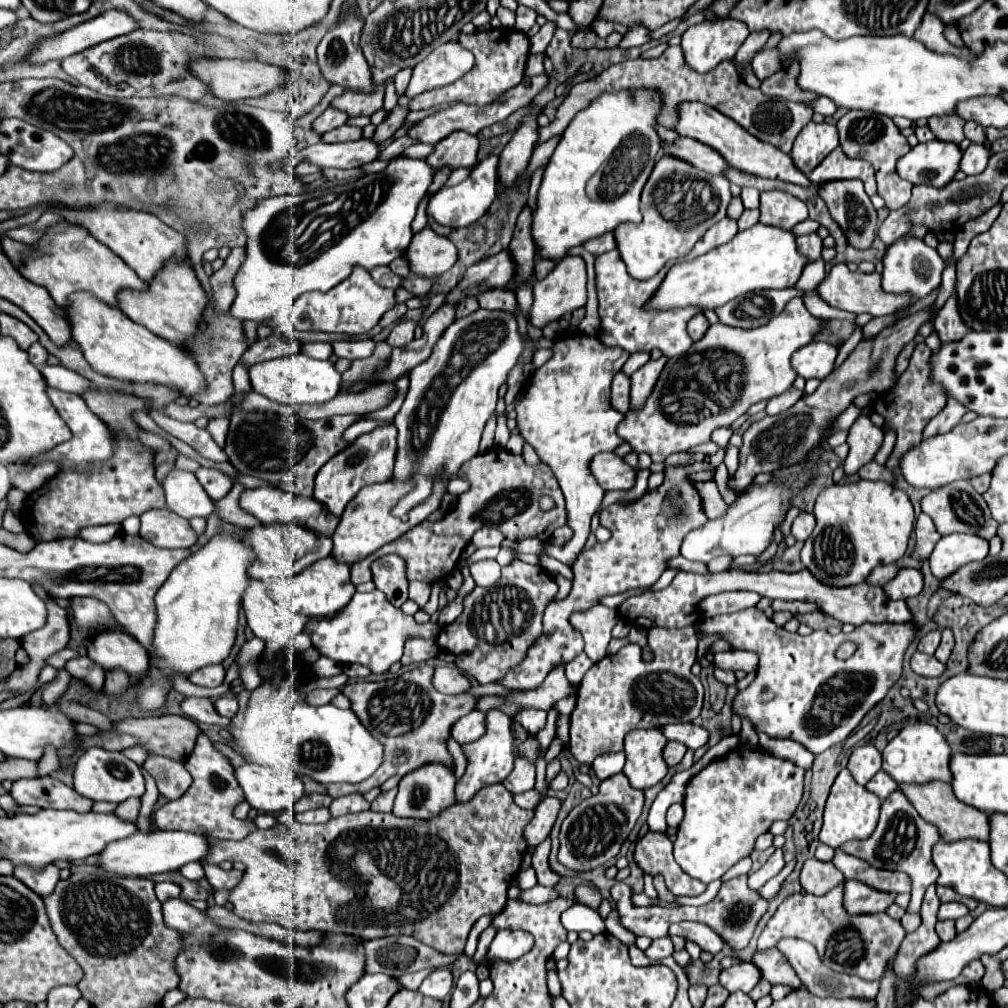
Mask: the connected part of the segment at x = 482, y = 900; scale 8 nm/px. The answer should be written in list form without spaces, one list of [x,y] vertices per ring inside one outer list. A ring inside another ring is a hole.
[[[492,784],[492,786],[484,786],[482,790],[476,792],[476,796],[464,804],[454,804],[452,808],[448,808],[448,812],[444,812],[444,816],[438,816],[436,820],[404,820],[392,814],[378,814],[378,812],[360,812],[360,814],[348,814],[348,816],[340,816],[340,818],[332,818],[322,824],[300,824],[296,823],[290,830],[286,824],[276,824],[274,828],[268,830],[254,830],[250,832],[244,840],[220,840],[216,844],[212,844],[206,852],[206,856],[200,860],[204,864],[220,864],[224,860],[238,860],[242,864],[246,864],[246,872],[242,882],[232,888],[228,892],[228,902],[234,906],[236,916],[244,918],[244,920],[252,920],[252,922],[274,922],[284,926],[286,930],[320,930],[320,932],[350,932],[354,936],[360,938],[382,938],[382,936],[398,936],[398,934],[408,934],[414,936],[416,940],[440,950],[440,952],[464,952],[466,946],[466,938],[472,930],[472,924],[488,914],[488,912],[502,912],[502,908],[506,906],[506,890],[508,884],[518,876],[520,872],[520,864],[522,864],[522,856],[524,856],[524,838],[522,838],[522,830],[524,826],[532,820],[534,812],[532,810],[524,810],[518,808],[512,800],[512,794],[500,786],[500,784]]]

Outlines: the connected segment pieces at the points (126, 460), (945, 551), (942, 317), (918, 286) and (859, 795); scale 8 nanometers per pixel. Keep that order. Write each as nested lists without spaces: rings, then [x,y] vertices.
[[[104,388],[88,390],[82,394],[82,398],[88,408],[104,424],[108,424],[116,450],[104,464],[94,468],[96,472],[58,472],[42,488],[28,494],[20,520],[36,544],[60,538],[76,538],[86,526],[120,524],[128,516],[142,516],[152,508],[166,508],[164,490],[154,478],[154,452],[140,444],[140,426],[134,420],[134,412],[148,412],[150,402]]]
[[[952,534],[938,540],[934,552],[930,554],[930,570],[942,582],[964,564],[984,560],[986,556],[988,556],[986,540],[968,534]]]
[[[952,296],[938,312],[934,320],[934,328],[938,332],[938,338],[942,344],[952,344],[962,340],[968,334],[966,324],[960,320],[960,314],[956,314],[956,296]]]
[[[900,238],[896,240],[886,256],[884,256],[884,272],[882,272],[882,288],[888,294],[910,294],[912,300],[908,306],[916,304],[920,298],[932,294],[938,286],[940,286],[940,276],[944,270],[944,260],[940,258],[940,254],[926,246],[922,240],[918,238]]]
[[[842,770],[832,786],[832,792],[826,802],[824,810],[824,826],[820,832],[820,842],[828,844],[830,848],[838,848],[848,840],[866,840],[872,836],[876,824],[878,824],[878,814],[880,814],[880,798],[872,792],[868,792],[864,786],[856,784],[852,774],[848,770]]]

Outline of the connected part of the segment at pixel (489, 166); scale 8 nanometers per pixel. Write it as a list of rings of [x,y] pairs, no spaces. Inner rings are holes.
[[[490,156],[478,162],[464,182],[456,186],[444,186],[438,194],[434,194],[434,198],[430,198],[428,214],[434,216],[436,222],[450,228],[462,228],[474,224],[478,218],[482,218],[488,212],[490,204],[496,200],[496,164],[498,164],[498,156]]]

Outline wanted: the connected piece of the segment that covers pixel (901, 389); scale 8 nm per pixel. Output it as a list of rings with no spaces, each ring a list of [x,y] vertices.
[[[918,344],[914,354],[912,354],[912,358],[910,358],[910,366],[900,376],[900,380],[897,380],[894,389],[884,393],[884,398],[879,398],[880,402],[874,402],[874,412],[884,416],[884,420],[886,420],[884,430],[894,428],[898,432],[898,440],[896,440],[894,452],[892,452],[890,460],[886,462],[886,468],[890,468],[890,470],[896,468],[896,456],[902,456],[904,452],[908,452],[908,448],[920,444],[924,426],[946,404],[944,388],[938,382],[932,382],[932,376],[930,376],[930,354],[932,352],[930,352],[930,348],[926,344]]]

